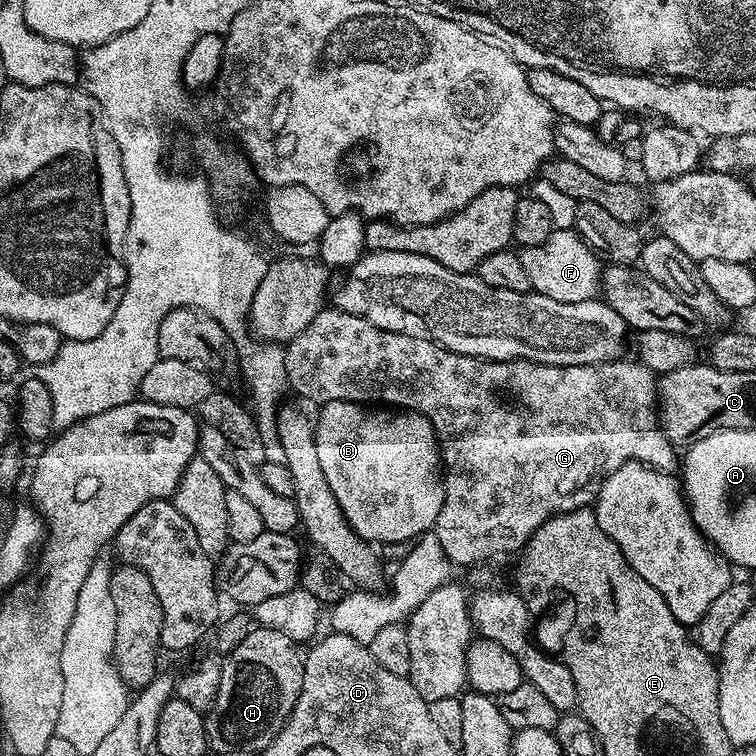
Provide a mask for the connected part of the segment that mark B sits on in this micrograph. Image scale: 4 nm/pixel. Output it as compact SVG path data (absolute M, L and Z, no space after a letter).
M332 400L328 404L319 405L320 413L314 416L316 444L319 457L319 465L322 466L326 479L330 482L330 489L334 492L334 497L338 500L338 506L345 516L346 522L361 539L371 542L376 546L385 544L415 541L424 535L425 532L431 532L435 529L436 519L442 510L444 501L445 477L442 475L442 457L440 455L440 445L436 438L434 426L420 412L411 410L393 410L388 406L369 406L368 404L355 404L349 400Z

